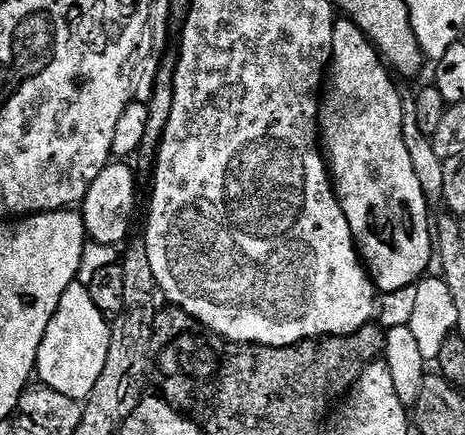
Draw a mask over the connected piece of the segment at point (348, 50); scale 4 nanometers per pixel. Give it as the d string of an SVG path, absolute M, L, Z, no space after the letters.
M338 18L333 28L333 62L329 65L327 82L319 99L319 131L327 148L327 167L337 202L347 217L347 225L351 225L353 241L376 290L381 293L414 286L428 272L425 270L429 262L435 259L431 219L429 223L431 204L425 199L419 177L415 177L415 165L411 165L411 157L403 141L405 103L392 78L394 76L383 62L381 52L353 24L352 19Z

